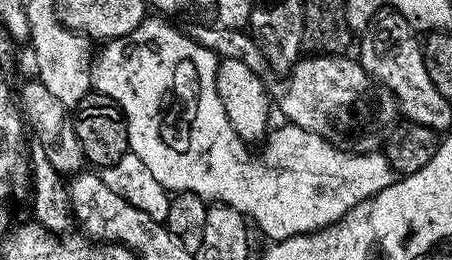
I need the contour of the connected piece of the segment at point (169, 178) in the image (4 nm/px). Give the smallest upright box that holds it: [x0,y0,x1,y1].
[91,18,397,242]

